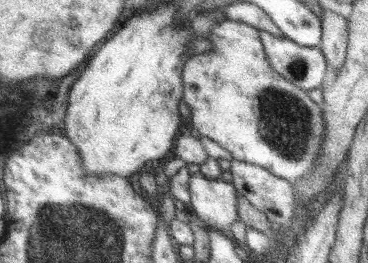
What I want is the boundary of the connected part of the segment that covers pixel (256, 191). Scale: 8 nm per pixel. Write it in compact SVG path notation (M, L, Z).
M233 159L230 162L230 170L233 175L233 186L237 190L238 195L243 196L251 204L255 205L266 217L278 226L292 226L296 220L296 200L295 190L287 180L278 178L265 170L252 164L247 164Z

